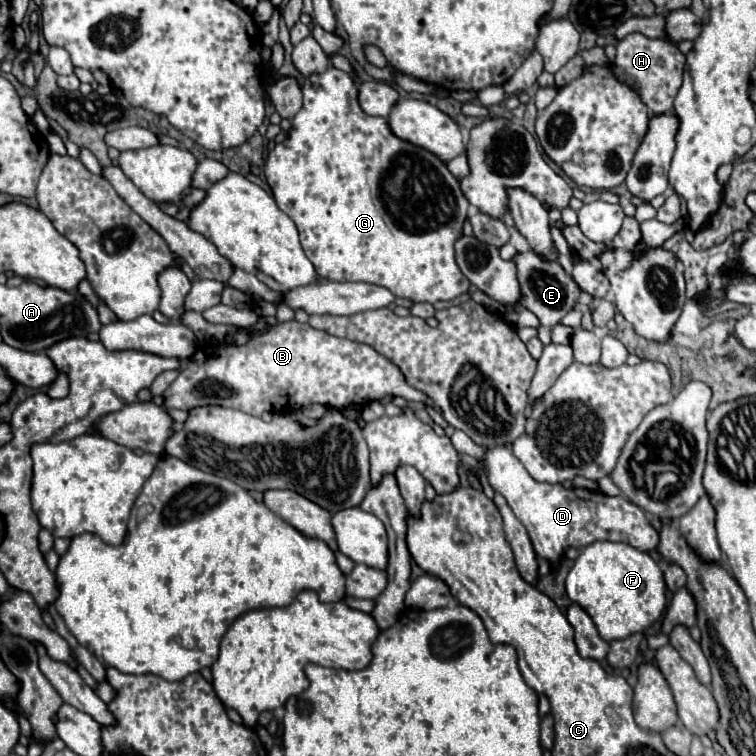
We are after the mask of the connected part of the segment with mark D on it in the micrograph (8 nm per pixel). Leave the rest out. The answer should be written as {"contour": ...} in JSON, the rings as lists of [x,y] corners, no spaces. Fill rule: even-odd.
{"contour":[[[486,447],[482,475],[490,487],[500,493],[520,523],[526,527],[538,557],[556,565],[568,547],[586,547],[592,541],[622,541],[640,551],[654,551],[658,545],[658,531],[650,527],[646,513],[624,497],[608,497],[604,493],[590,493],[588,489],[564,489],[562,485],[538,483],[530,477],[524,465],[514,457],[510,447]]]}

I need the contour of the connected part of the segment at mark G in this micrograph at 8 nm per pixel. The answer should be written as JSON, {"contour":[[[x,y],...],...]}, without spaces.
{"contour":[[[328,67],[322,75],[310,75],[308,79],[304,79],[302,91],[304,91],[304,107],[292,119],[292,129],[288,133],[288,139],[284,143],[278,143],[268,153],[264,173],[266,173],[266,181],[272,189],[276,205],[296,223],[300,239],[302,239],[302,249],[304,249],[306,257],[310,259],[310,263],[314,265],[318,277],[330,279],[330,281],[364,281],[364,283],[380,285],[380,287],[386,287],[388,291],[392,291],[396,297],[406,297],[406,299],[412,299],[414,303],[416,301],[426,301],[426,303],[450,301],[450,299],[466,293],[470,287],[470,281],[462,275],[462,271],[458,269],[458,265],[454,261],[454,241],[462,235],[462,223],[466,219],[466,211],[468,211],[470,203],[462,195],[458,179],[452,177],[450,171],[446,169],[446,163],[440,161],[430,151],[398,139],[390,131],[384,117],[366,115],[358,105],[358,99],[356,99],[358,89],[348,73]]]}

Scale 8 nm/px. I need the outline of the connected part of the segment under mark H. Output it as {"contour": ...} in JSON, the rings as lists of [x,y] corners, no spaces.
{"contour":[[[632,33],[624,37],[616,45],[616,59],[612,63],[612,73],[618,81],[626,83],[646,103],[650,113],[668,113],[672,111],[674,97],[682,85],[682,73],[684,73],[684,55],[678,51],[676,45],[664,39],[648,39],[640,33]]]}

